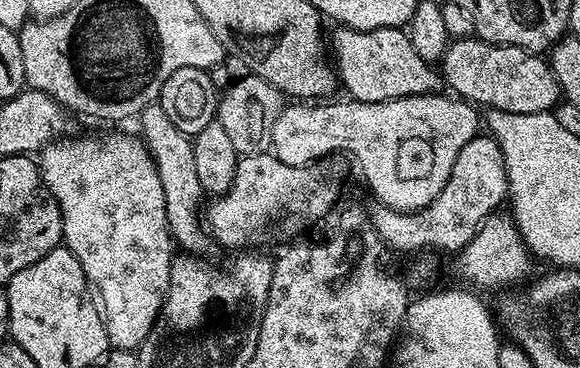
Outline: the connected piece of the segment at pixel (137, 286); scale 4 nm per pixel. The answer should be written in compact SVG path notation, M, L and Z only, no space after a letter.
M113 131L110 135L81 135L78 139L61 137L41 148L39 166L43 181L61 210L64 246L83 265L85 280L105 322L110 348L136 352L161 312L169 288L175 240L169 234L163 185L159 185L155 161L145 148L145 140L133 135Z

